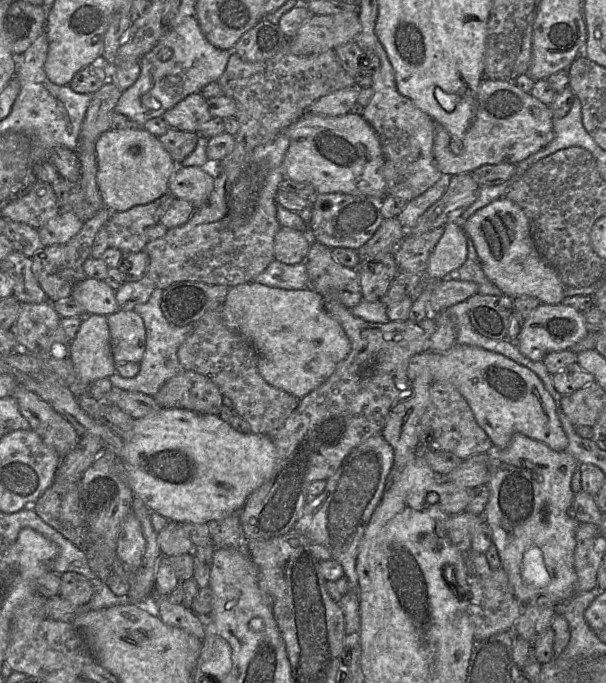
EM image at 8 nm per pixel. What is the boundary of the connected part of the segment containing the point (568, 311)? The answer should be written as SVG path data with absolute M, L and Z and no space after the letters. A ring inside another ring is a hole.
M540 304L524 320L521 331L515 340L515 345L528 359L542 361L551 352L570 349L587 334L588 330L585 326L583 314L572 306Z

